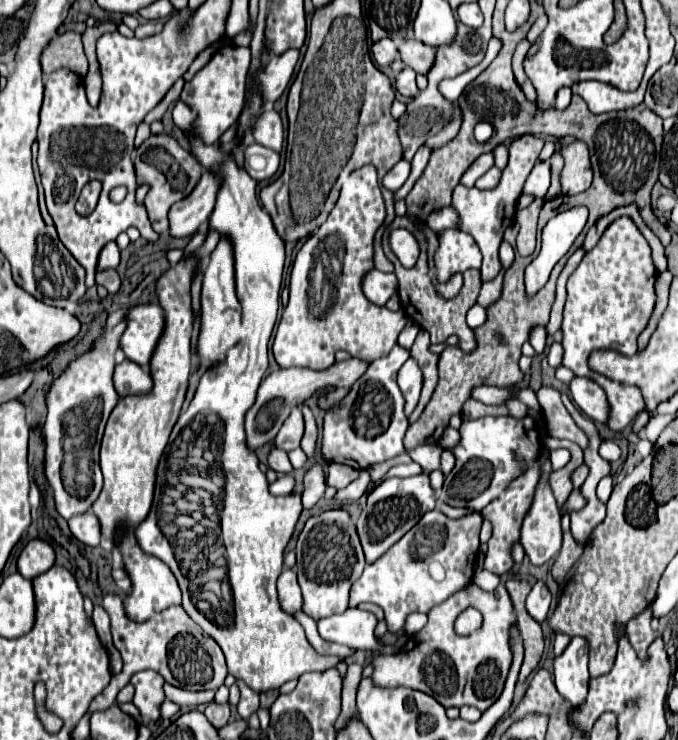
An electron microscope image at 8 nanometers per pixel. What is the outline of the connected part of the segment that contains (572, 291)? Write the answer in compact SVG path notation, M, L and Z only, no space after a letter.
M618 218L606 228L596 248L584 256L568 280L568 300L562 320L562 366L604 388L610 406L606 426L612 432L622 432L636 414L644 410L642 392L638 386L614 382L594 372L588 366L588 358L594 350L614 350L624 356L634 356L638 352L638 336L646 328L656 306L656 274L650 244L638 226L628 218Z

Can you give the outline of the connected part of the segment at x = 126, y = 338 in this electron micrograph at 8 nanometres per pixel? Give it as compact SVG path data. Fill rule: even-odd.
M160 304L136 306L128 312L128 328L120 340L126 358L148 370L150 356L164 332L164 312Z

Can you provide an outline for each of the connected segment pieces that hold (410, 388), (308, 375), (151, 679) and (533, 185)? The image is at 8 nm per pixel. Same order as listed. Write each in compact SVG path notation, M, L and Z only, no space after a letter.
M410 358L402 370L398 372L398 386L404 394L404 400L406 400L406 414L410 416L412 410L416 408L418 404L418 398L420 398L420 390L422 390L422 382L424 382L424 376L422 376L422 370L418 366L418 362L414 358Z
M348 358L344 362L334 362L330 368L314 372L310 368L286 368L286 370L276 370L270 376L266 376L258 388L258 396L254 406L246 412L244 418L244 428L246 428L246 446L250 450L256 450L268 442L274 440L274 436L278 434L280 426L284 424L284 420L288 418L288 414L292 412L292 408L300 406L306 398L310 398L312 394L326 390L326 388L336 388L336 386L352 386L358 376L362 376L362 372L366 372L366 368L370 366L370 362L366 360L358 360L358 358Z
M142 670L136 672L130 682L136 688L134 706L140 710L140 714L150 720L160 720L158 704L162 704L162 700L166 698L162 692L162 676L158 676L158 672L154 670Z
M538 162L534 166L534 170L530 172L526 186L524 186L524 194L532 194L536 198L544 198L550 186L550 164L548 162Z

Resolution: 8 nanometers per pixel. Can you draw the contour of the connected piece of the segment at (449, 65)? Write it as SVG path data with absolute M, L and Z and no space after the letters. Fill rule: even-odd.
M482 12L484 24L478 30L466 28L458 22L458 38L452 46L442 46L436 52L436 62L428 72L428 88L424 92L434 92L434 84L446 78L454 78L468 68L474 68L484 60L488 40L492 36L492 12Z

